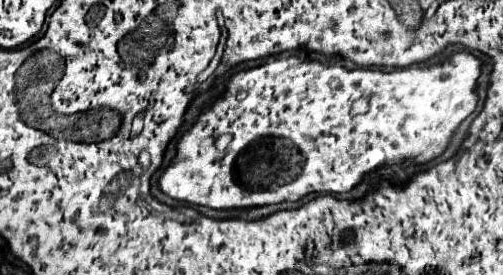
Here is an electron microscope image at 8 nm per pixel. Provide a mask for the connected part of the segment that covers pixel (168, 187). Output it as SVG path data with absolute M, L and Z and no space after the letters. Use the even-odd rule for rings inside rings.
M467 50L461 53L455 53L453 57L449 57L447 61L439 63L439 65L431 65L431 67L423 67L414 65L407 68L396 68L392 71L379 70L379 68L367 69L345 69L343 65L329 65L329 63L319 63L319 61L311 61L304 55L290 55L288 52L279 54L275 58L269 59L265 65L247 69L247 71L239 71L231 77L229 87L225 91L225 95L221 99L213 99L203 113L199 115L199 119L195 121L195 125L181 137L179 145L177 145L177 155L173 159L173 163L165 169L165 173L159 179L159 187L163 193L167 193L173 199L179 201L187 201L193 205L207 205L213 209L241 209L241 207L255 207L255 205L267 205L267 203L281 203L281 201L299 201L303 199L307 193L345 193L351 191L365 173L377 169L379 165L407 165L407 163L427 163L431 159L435 159L437 155L441 155L445 151L445 147L449 145L455 129L459 127L459 123L471 115L475 111L477 105L477 95L475 95L475 83L477 77L481 73L481 61L475 59ZM365 97L369 101L369 111L363 115L351 115L351 105ZM223 133L231 133L233 139L229 143L229 147L221 153L215 149L215 137L223 135Z

